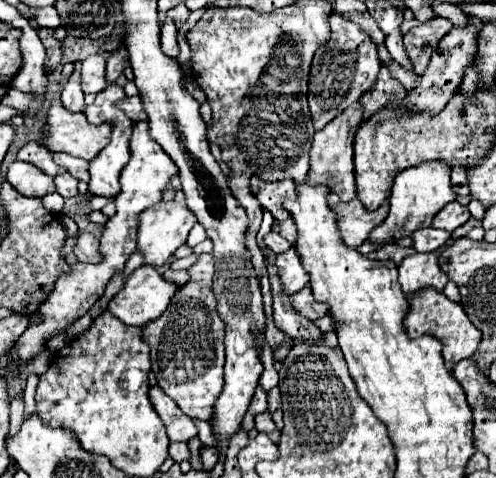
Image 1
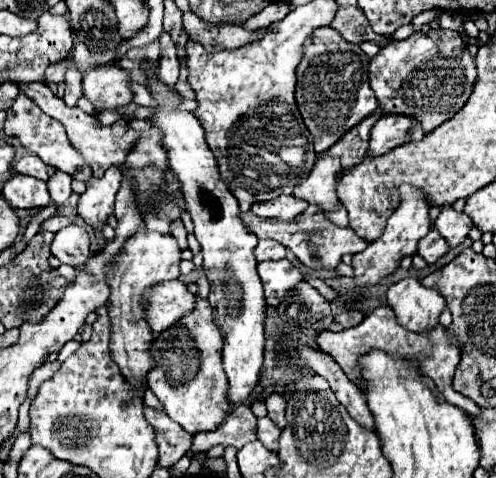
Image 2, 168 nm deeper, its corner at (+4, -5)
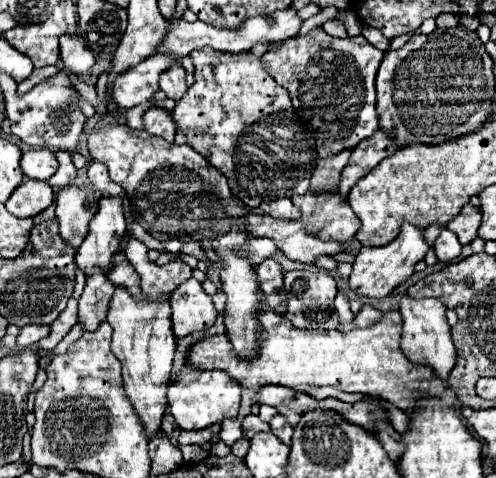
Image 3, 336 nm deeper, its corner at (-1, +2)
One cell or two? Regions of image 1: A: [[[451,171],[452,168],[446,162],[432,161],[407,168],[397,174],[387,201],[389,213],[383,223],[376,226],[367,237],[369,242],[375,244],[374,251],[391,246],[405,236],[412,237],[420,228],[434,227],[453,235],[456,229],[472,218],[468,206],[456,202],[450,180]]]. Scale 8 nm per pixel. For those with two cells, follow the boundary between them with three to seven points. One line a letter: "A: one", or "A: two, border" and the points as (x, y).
A: two, border (455, 201), (449, 201), (432, 218), (432, 226)

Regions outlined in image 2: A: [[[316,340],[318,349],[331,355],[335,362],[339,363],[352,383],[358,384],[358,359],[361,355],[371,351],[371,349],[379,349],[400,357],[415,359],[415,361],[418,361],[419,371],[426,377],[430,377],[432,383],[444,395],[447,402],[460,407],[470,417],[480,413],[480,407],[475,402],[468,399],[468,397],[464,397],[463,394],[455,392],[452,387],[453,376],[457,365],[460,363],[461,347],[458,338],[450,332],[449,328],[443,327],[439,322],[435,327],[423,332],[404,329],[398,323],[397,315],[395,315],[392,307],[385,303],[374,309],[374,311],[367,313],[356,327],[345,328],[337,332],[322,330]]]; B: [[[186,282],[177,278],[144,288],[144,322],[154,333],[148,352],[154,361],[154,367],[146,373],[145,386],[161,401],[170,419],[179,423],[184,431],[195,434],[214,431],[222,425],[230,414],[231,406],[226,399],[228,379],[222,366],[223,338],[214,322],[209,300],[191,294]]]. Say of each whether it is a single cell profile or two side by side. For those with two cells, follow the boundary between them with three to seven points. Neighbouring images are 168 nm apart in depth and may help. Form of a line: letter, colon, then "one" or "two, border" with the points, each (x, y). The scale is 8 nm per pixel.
A: one
B: two, border (196, 295), (194, 297), (194, 306), (190, 310), (154, 336)

